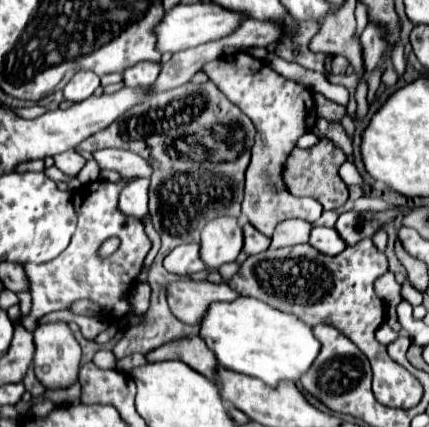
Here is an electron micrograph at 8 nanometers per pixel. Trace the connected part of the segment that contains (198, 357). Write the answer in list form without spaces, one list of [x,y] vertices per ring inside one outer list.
[[[198,336],[182,338],[180,342],[170,342],[170,346],[160,346],[160,350],[152,350],[146,354],[148,362],[164,362],[164,360],[182,360],[196,372],[204,374],[210,380],[216,380],[218,362],[216,356],[208,350],[206,342]]]

